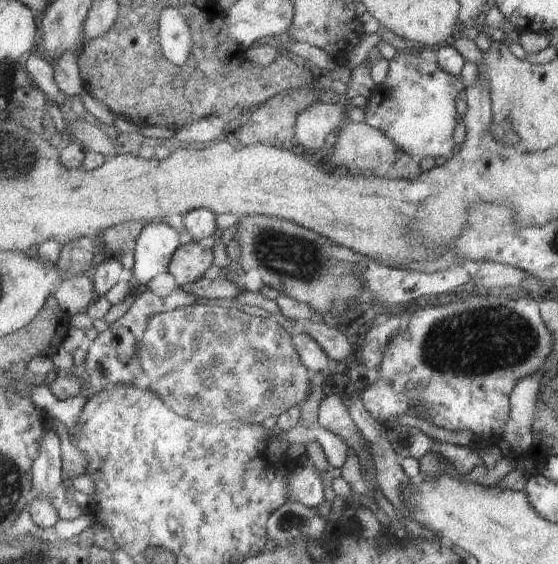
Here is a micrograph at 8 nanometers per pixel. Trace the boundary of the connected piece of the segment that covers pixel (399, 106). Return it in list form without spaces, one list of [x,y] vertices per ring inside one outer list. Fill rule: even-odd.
[[[396,52],[388,63],[382,95],[384,102],[363,107],[363,122],[383,133],[399,150],[417,162],[421,157],[444,157],[454,153],[452,129],[456,123],[454,99],[464,91],[459,76],[447,74],[436,63],[429,63],[416,55]]]

